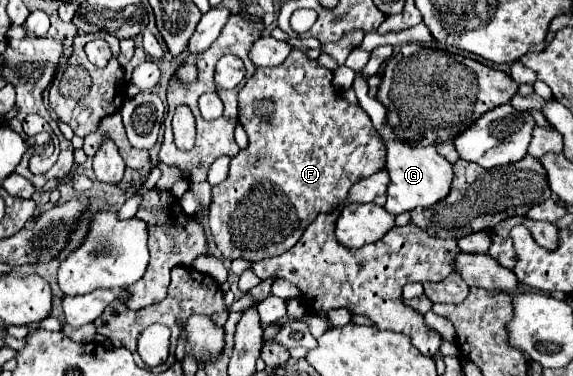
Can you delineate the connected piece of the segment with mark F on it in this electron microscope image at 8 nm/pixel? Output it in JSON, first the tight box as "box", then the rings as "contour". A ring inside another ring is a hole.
{"box":[209,51,385,261],"contour":[[[293,51],[291,57],[279,65],[279,67],[259,67],[255,71],[255,75],[251,79],[247,79],[245,87],[239,91],[237,95],[237,101],[239,101],[239,123],[243,125],[243,129],[247,131],[247,137],[249,137],[249,147],[239,151],[237,157],[231,159],[231,169],[229,169],[229,175],[223,183],[219,185],[213,185],[213,199],[211,199],[211,205],[209,205],[209,229],[213,233],[213,239],[215,239],[215,245],[219,247],[219,251],[223,253],[225,259],[237,259],[237,257],[243,257],[247,261],[259,261],[259,259],[265,259],[265,257],[277,257],[277,255],[283,255],[285,251],[289,251],[297,241],[299,237],[303,235],[305,227],[319,215],[319,213],[331,213],[337,205],[341,205],[345,199],[347,199],[347,193],[351,191],[351,185],[359,183],[363,177],[371,177],[375,173],[379,173],[383,167],[385,167],[385,153],[383,153],[383,139],[375,133],[375,127],[371,125],[371,119],[367,117],[367,113],[357,107],[357,105],[349,105],[343,101],[341,97],[341,91],[337,91],[333,85],[331,85],[331,71],[321,67],[317,61],[311,61],[307,59],[305,53],[301,51]]]}

